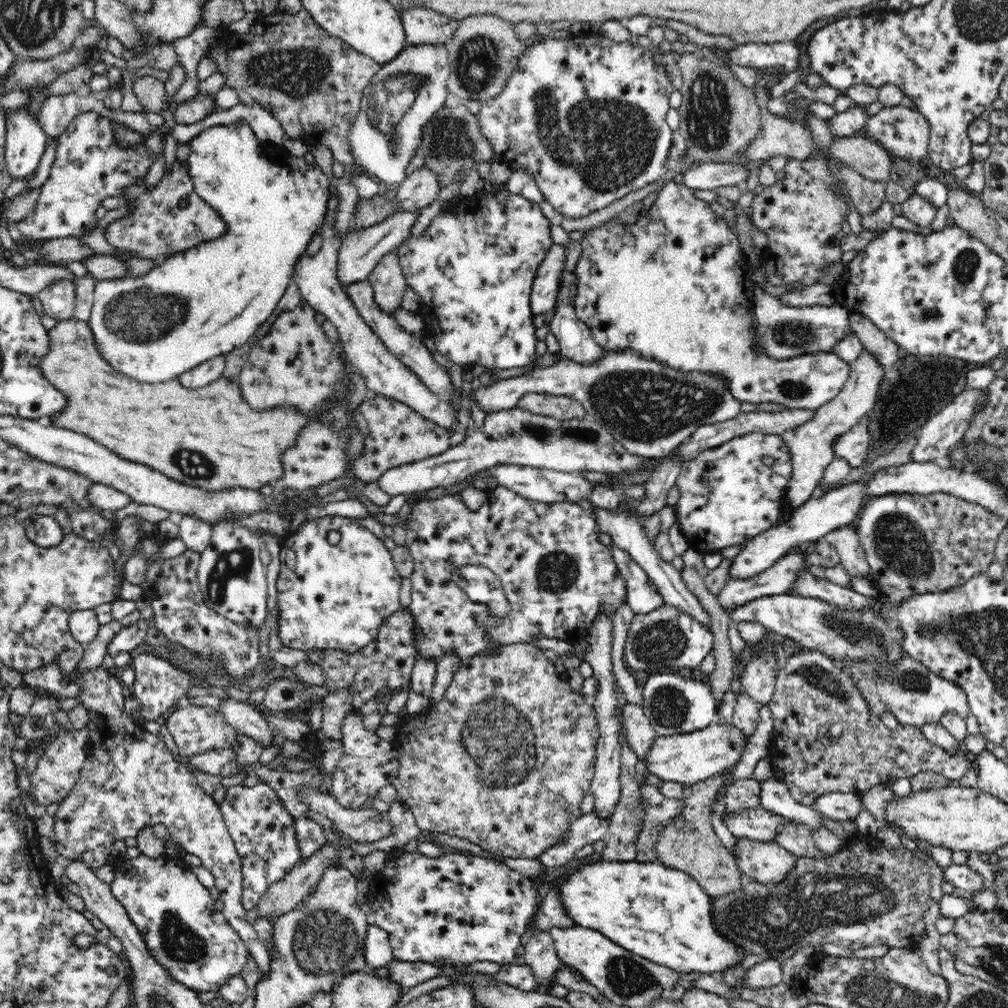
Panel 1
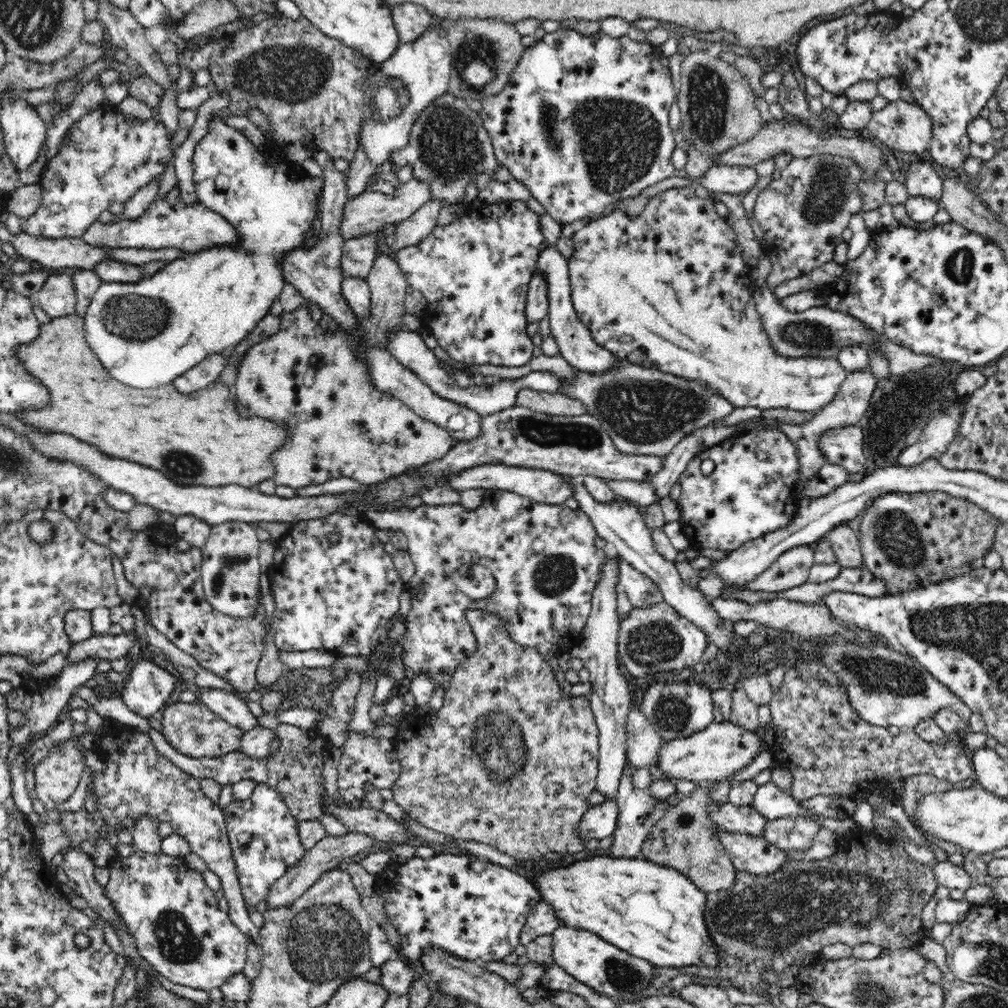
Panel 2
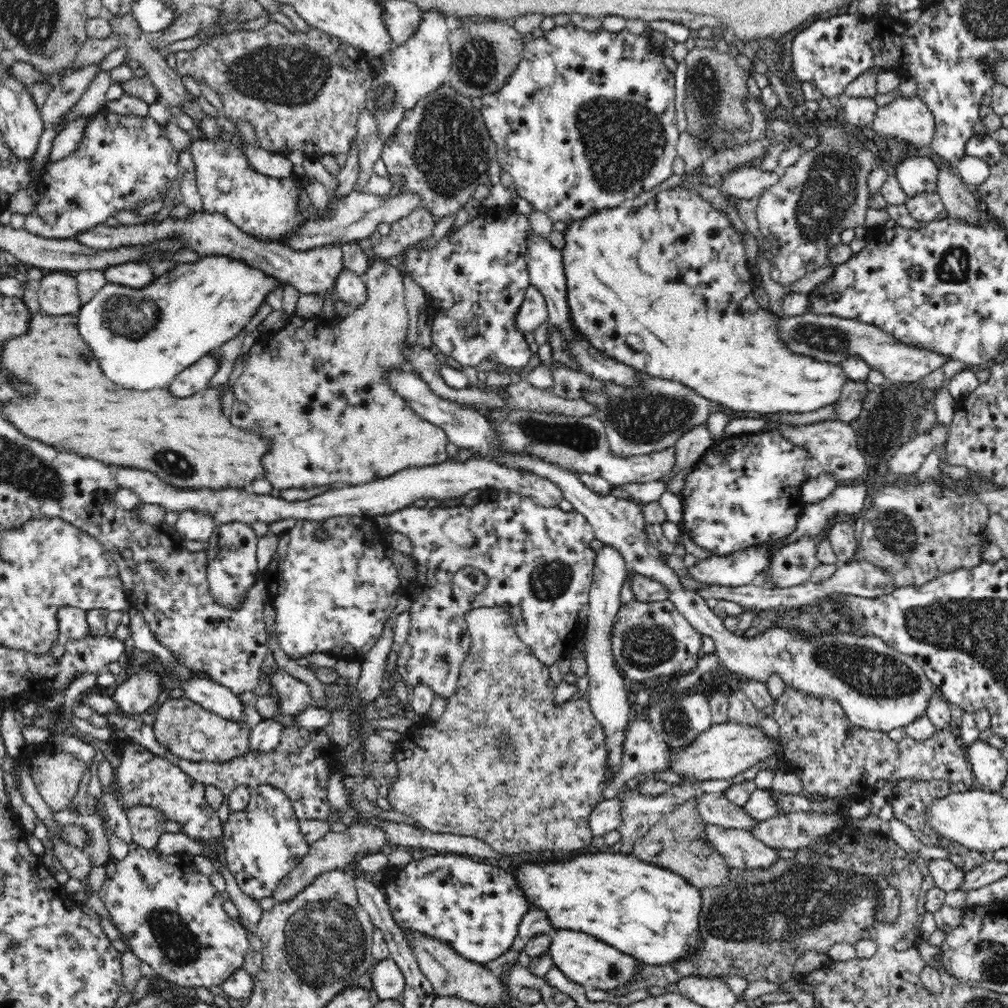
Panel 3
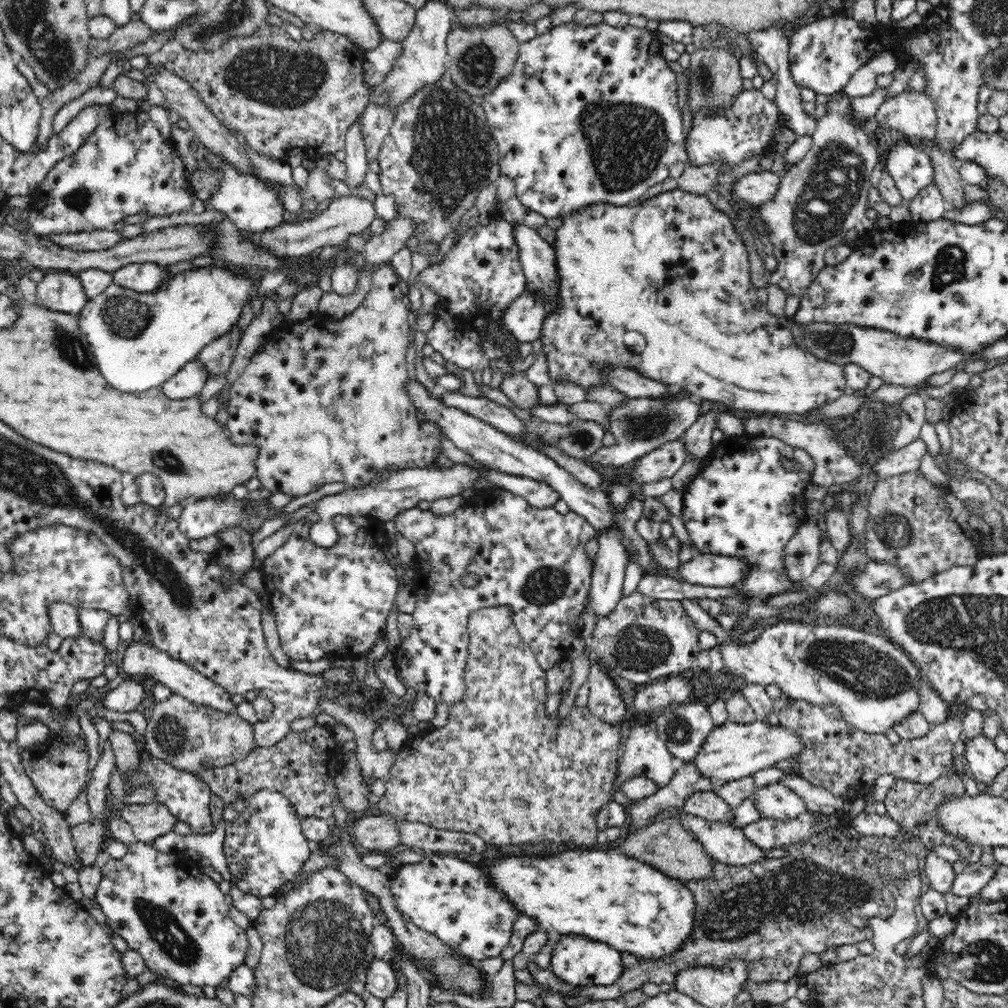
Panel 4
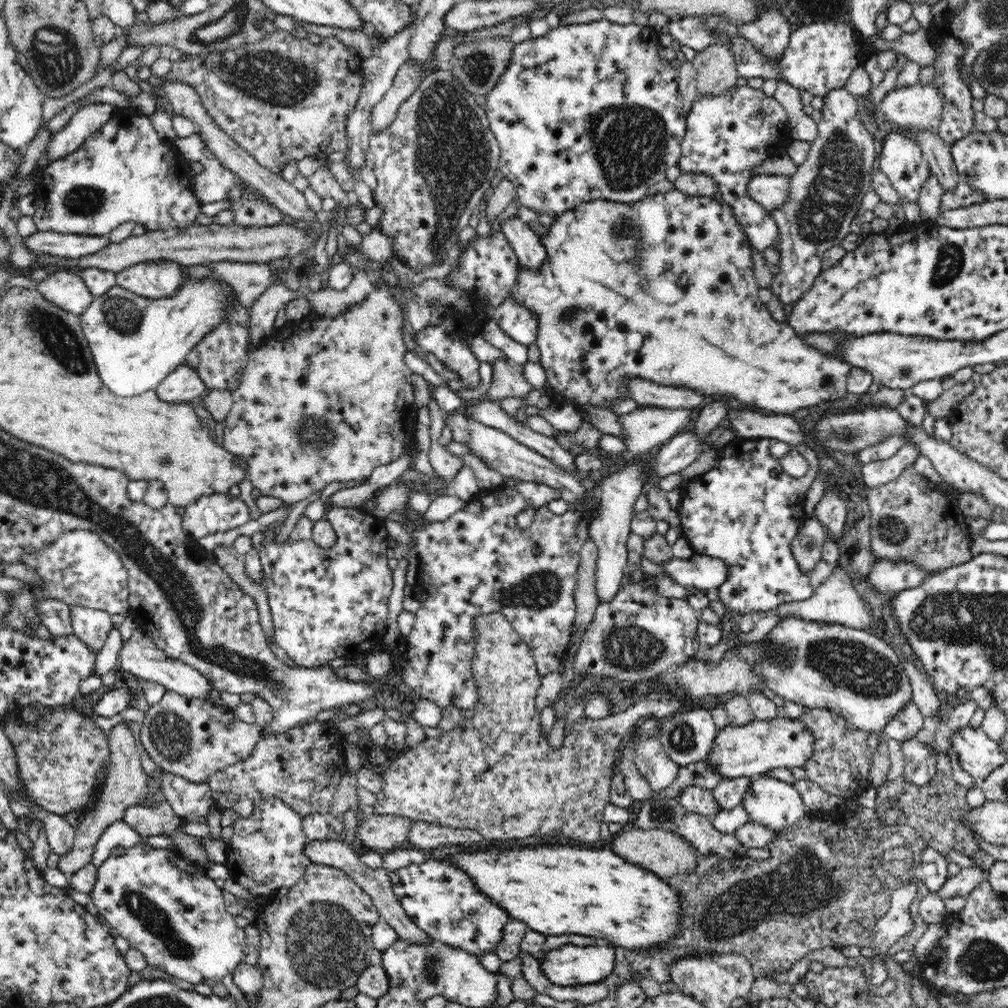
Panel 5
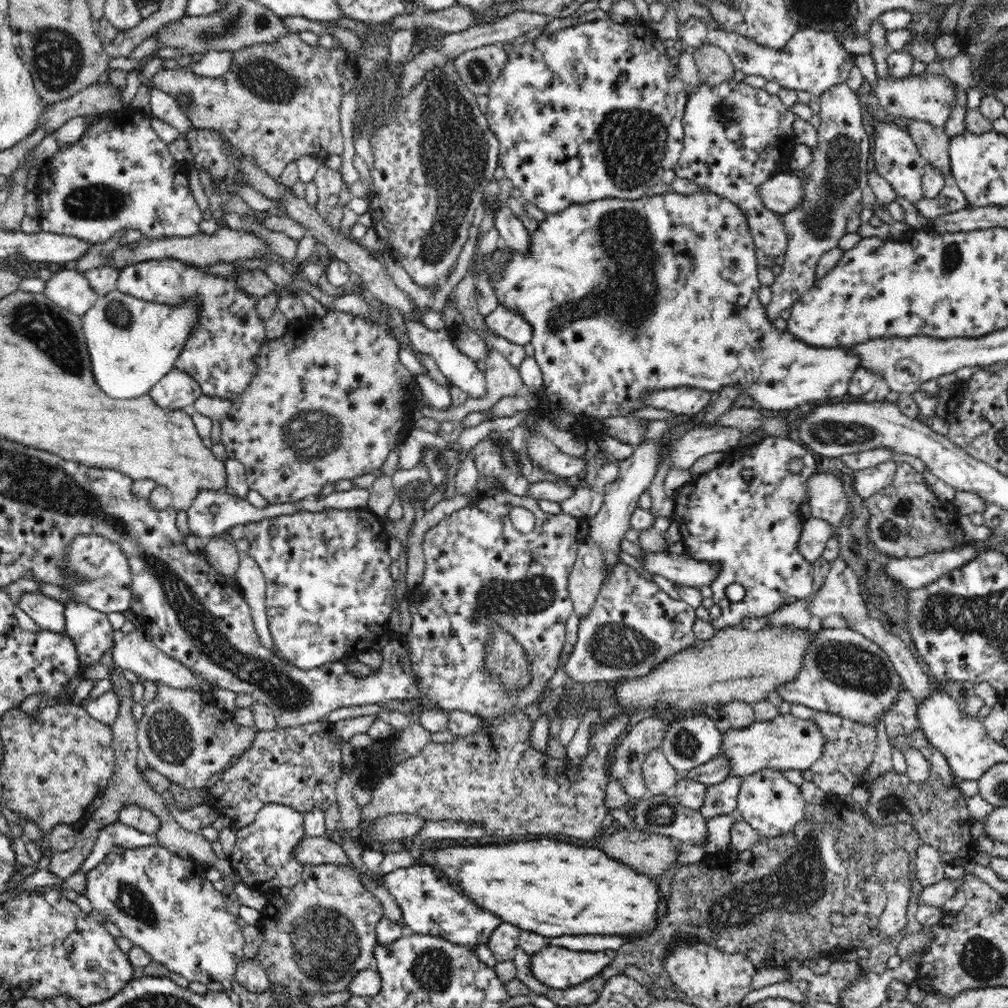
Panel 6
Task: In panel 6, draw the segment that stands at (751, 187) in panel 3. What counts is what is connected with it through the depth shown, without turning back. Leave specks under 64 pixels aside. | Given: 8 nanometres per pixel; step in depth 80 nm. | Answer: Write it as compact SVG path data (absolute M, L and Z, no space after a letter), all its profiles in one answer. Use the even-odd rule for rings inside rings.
M780 172L764 182L760 197L768 210L786 214L802 206L804 185L802 180L790 172Z

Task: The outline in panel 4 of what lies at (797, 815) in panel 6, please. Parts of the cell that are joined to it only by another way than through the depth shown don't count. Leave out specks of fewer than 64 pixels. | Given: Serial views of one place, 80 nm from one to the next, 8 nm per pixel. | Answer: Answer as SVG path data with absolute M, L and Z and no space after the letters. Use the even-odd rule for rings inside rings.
M779 782L760 788L755 786L750 799L754 800L762 820L786 822L796 820L800 814L807 811L806 804L799 795Z

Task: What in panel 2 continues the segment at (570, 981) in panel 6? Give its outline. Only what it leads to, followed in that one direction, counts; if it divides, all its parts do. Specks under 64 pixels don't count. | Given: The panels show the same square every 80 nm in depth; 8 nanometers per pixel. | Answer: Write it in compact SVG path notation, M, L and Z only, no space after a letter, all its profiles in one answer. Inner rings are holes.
M560 926L551 934L553 962L578 982L589 986L606 997L634 1002L636 994L648 988L654 965L642 958L620 950L588 930Z

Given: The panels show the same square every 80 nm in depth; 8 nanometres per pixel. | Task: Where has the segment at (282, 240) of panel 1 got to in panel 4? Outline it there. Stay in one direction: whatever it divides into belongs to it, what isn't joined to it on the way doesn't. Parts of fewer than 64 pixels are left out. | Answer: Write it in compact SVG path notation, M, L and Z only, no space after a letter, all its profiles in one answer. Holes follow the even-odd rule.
M206 147L198 149L194 153L195 158L198 160L198 168L204 168L206 164L213 164L217 168L223 170L223 179L221 180L222 186L220 190L208 200L205 204L206 209L220 210L224 212L225 216L230 219L239 230L249 230L250 232L264 232L264 230L272 230L276 226L280 226L285 222L282 214L284 214L284 207L281 201L277 198L277 194L273 190L269 190L265 186L262 179L256 179L252 175L242 175L228 163L222 162L220 157L210 153ZM213 267L173 275L163 287L148 294L137 293L112 283L83 306L78 314L79 327L98 358L98 368L106 382L110 382L120 392L142 392L164 384L184 364L194 361L194 356L204 346L230 332L252 294L256 294L256 285L252 279Z

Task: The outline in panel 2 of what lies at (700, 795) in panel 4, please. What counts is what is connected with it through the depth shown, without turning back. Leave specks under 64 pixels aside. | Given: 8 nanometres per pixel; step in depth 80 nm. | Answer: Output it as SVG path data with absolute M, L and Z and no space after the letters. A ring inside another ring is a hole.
M713 800L707 807L708 819L714 825L720 826L730 832L742 832L754 836L762 836L764 824L767 820L763 818L751 806L735 806L729 800L717 805Z

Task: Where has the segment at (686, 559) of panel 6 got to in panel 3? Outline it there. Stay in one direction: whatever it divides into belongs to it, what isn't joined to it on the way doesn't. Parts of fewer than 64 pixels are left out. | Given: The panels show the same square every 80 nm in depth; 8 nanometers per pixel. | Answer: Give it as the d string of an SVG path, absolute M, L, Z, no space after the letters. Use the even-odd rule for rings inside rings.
M748 548L728 555L712 554L688 568L689 577L704 585L744 586L769 568L769 548Z

